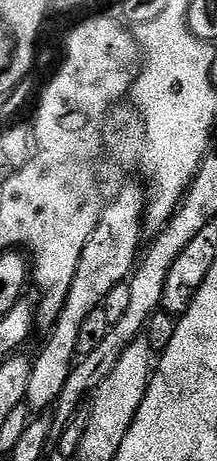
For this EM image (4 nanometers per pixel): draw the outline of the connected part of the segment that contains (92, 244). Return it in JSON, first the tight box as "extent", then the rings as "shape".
{"extent":[24,180,147,412],"shape":[[[133,180],[126,181],[124,188],[119,192],[119,196],[115,196],[115,200],[104,203],[99,220],[95,224],[95,232],[91,232],[91,240],[87,240],[87,244],[83,248],[83,256],[79,256],[79,268],[75,268],[75,280],[71,280],[71,292],[67,292],[67,300],[63,304],[63,312],[59,312],[56,324],[48,331],[49,339],[46,340],[45,347],[38,352],[37,358],[35,354],[35,357],[32,359],[33,367],[31,368],[31,377],[27,380],[27,396],[24,401],[24,405],[28,406],[30,411],[45,412],[45,409],[48,411],[50,408],[56,407],[57,401],[59,400],[59,392],[63,392],[63,384],[67,384],[67,376],[73,371],[75,359],[78,357],[75,343],[79,340],[79,328],[83,324],[83,320],[87,320],[87,316],[91,316],[91,312],[102,309],[107,292],[111,292],[111,288],[122,285],[122,283],[132,275],[135,269],[135,263],[139,258],[139,250],[137,254],[137,237],[139,237],[140,234],[143,234],[143,219],[145,216],[145,204],[147,201],[142,183],[140,181],[138,182],[139,183],[133,182]]]}

